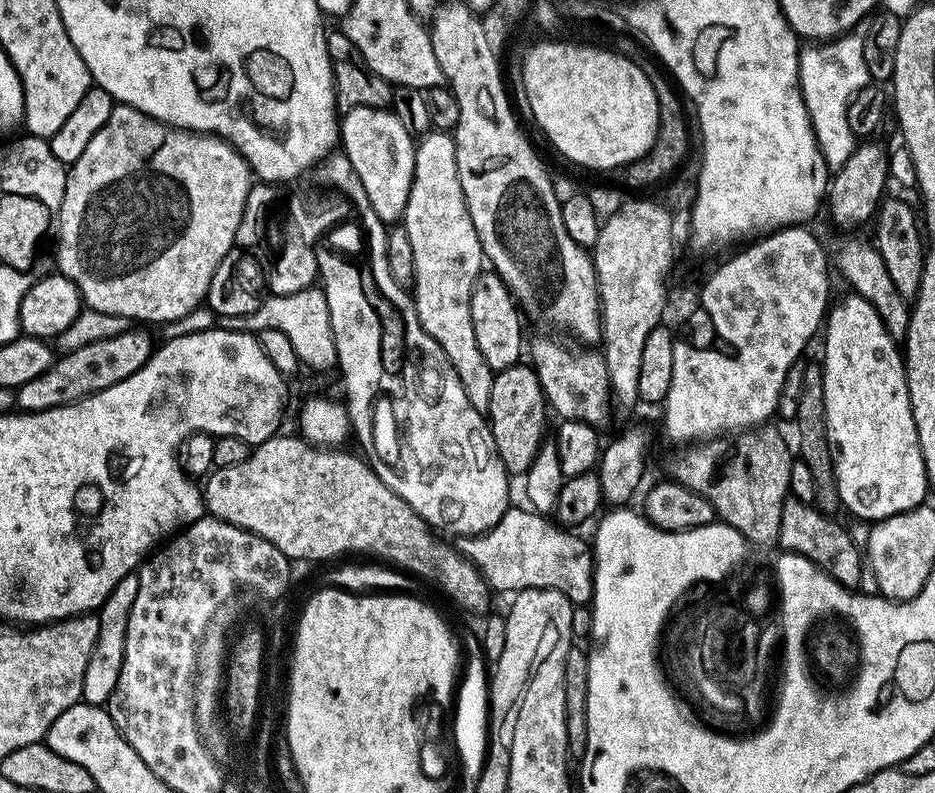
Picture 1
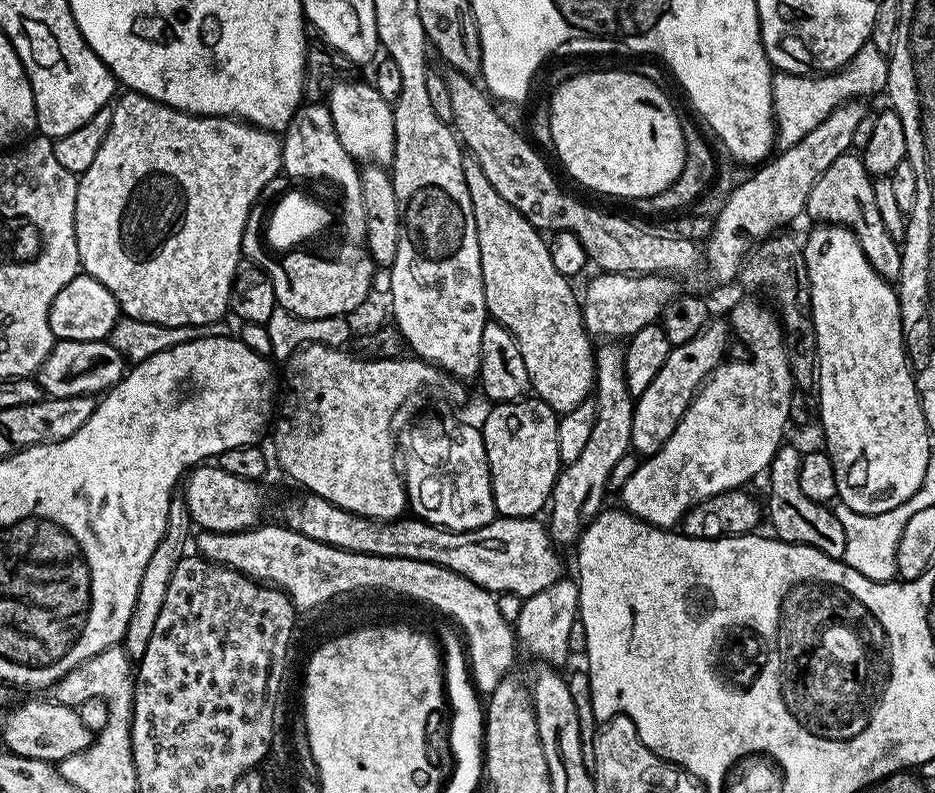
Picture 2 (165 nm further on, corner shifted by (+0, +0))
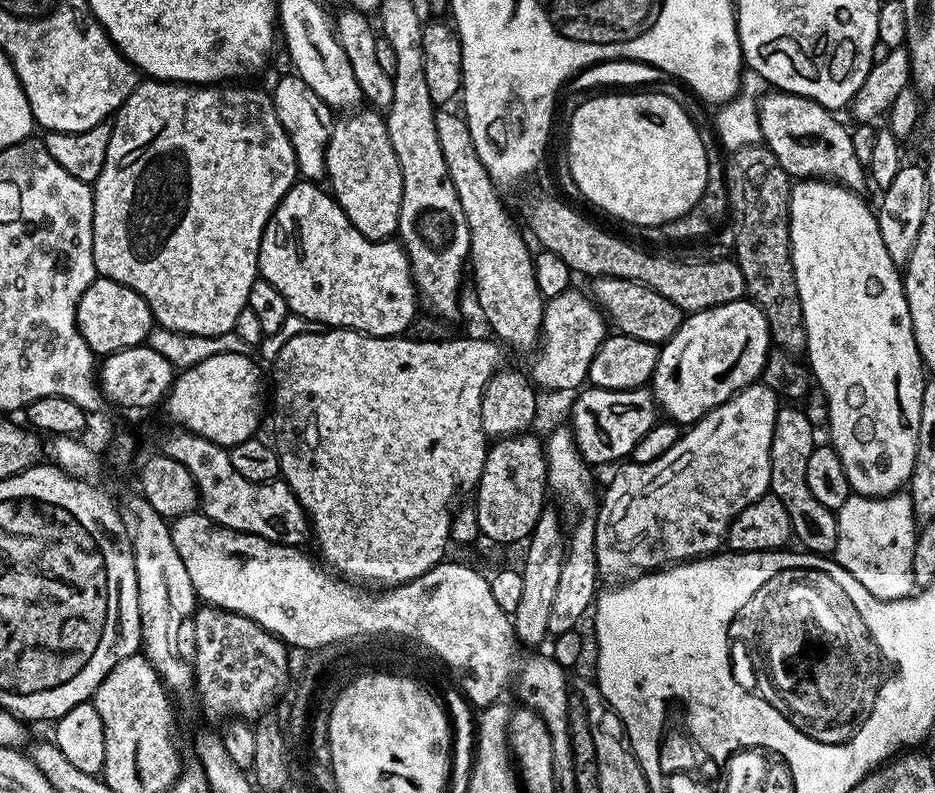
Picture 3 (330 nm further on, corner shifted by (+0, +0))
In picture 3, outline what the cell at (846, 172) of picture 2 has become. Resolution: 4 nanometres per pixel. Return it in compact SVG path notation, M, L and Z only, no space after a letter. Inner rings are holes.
M779 90L769 93L760 104L760 132L764 135L763 143L772 151L774 158L778 158L782 170L795 175L797 172L797 177L800 178L823 178L831 183L840 184L843 188L851 188L857 194L863 193L864 180L866 184L865 161L856 153L856 144L852 141L851 134L832 117L835 115L805 96L795 96Z

